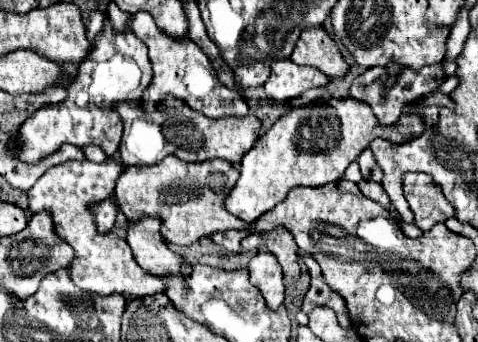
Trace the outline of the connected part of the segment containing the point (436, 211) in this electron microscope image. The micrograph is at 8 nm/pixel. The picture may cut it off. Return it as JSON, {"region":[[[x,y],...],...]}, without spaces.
{"region":[[[406,173],[402,177],[402,191],[414,213],[414,225],[422,231],[432,229],[436,223],[444,223],[456,215],[454,207],[444,199],[440,185],[430,175]]]}

